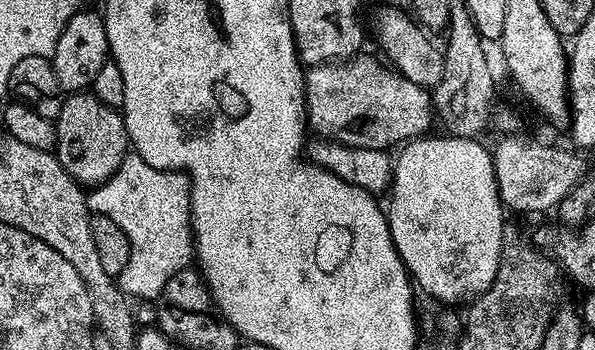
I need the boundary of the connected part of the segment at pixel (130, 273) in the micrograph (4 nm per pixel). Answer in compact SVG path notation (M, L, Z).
M130 152L106 183L95 185L87 193L87 204L89 213L110 218L121 226L130 241L130 262L116 278L126 296L159 299L170 278L191 265L194 258L192 185L184 172L158 170Z

